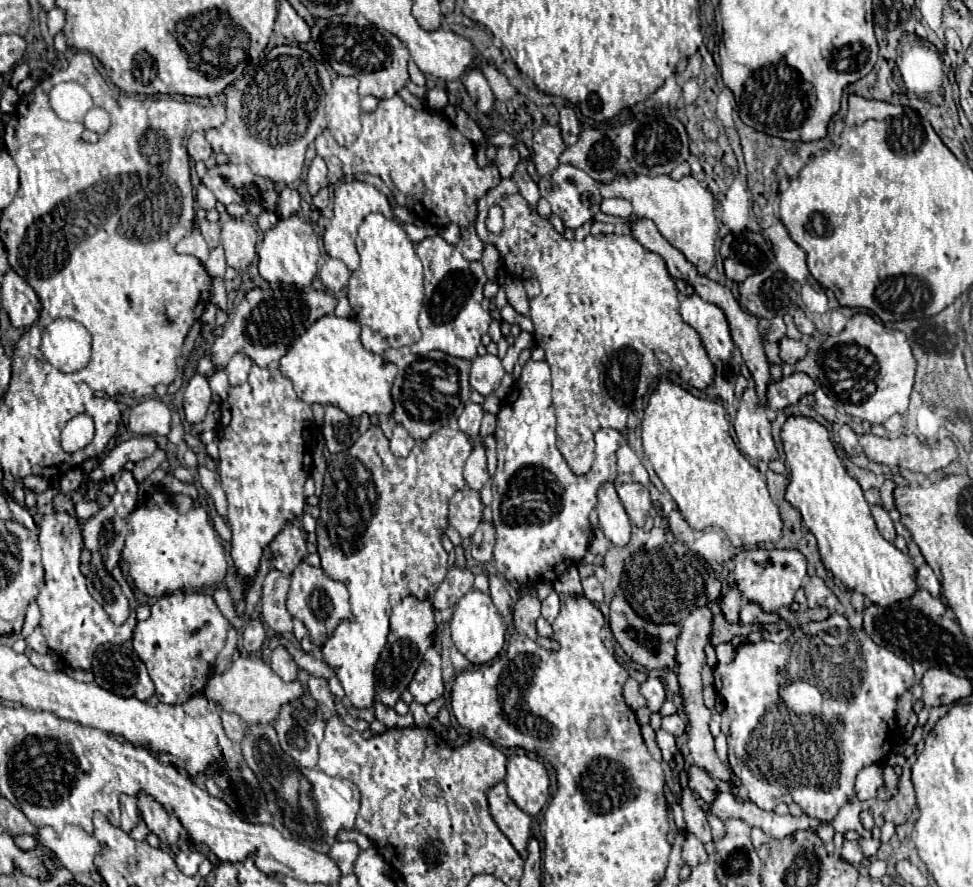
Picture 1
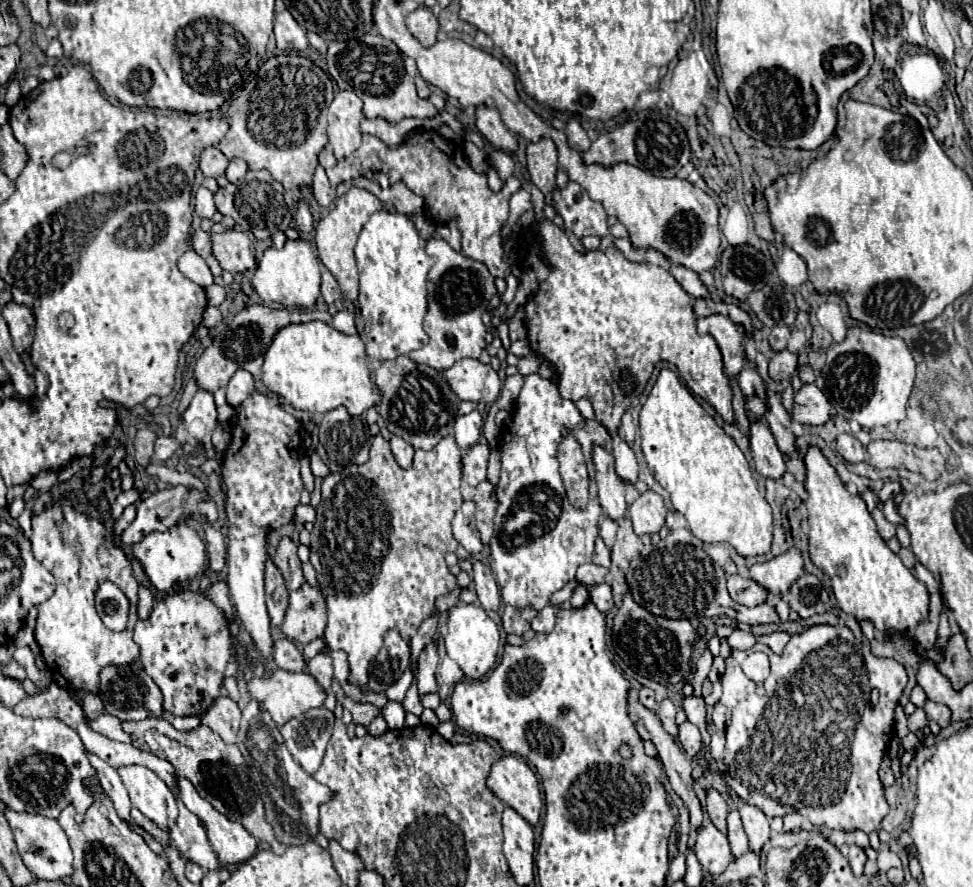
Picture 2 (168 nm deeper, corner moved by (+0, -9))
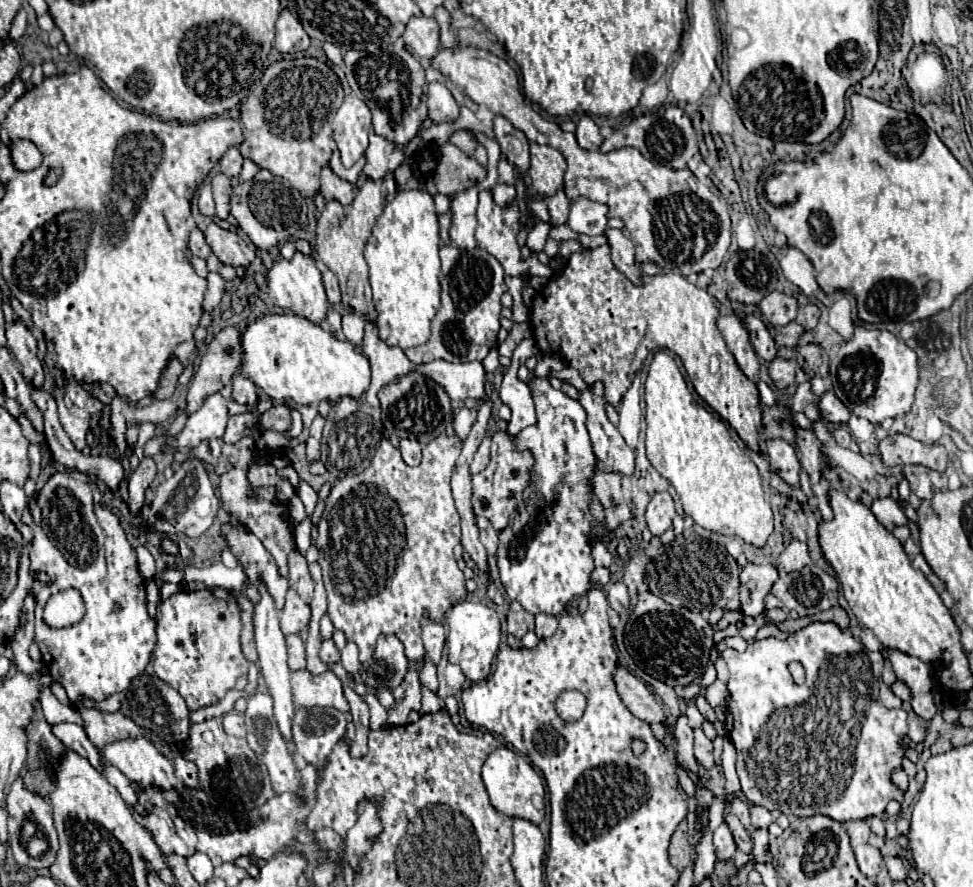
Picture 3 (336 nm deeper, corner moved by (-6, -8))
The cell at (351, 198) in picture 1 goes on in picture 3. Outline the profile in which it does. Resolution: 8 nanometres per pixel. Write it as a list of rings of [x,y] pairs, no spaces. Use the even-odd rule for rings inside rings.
[[[366,180],[350,206],[340,206],[340,202],[326,202],[324,210],[316,222],[316,252],[322,262],[338,276],[340,290],[342,290],[342,306],[362,314],[366,320],[374,320],[378,312],[374,310],[372,290],[368,282],[368,266],[364,260],[364,244],[370,238],[374,222],[380,218],[384,210],[384,196],[380,192],[380,184],[376,180]]]

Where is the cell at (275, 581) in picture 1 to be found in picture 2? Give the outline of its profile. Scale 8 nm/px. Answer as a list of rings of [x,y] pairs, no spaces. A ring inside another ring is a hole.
[[[272,559],[266,561],[266,607],[270,613],[272,627],[280,627],[288,609],[288,589]]]

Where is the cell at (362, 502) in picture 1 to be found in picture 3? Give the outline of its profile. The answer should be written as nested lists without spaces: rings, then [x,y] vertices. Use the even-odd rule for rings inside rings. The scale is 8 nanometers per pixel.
[[[440,434],[434,442],[424,446],[422,462],[412,468],[402,460],[400,450],[384,438],[370,466],[358,476],[338,480],[326,500],[316,548],[320,550],[318,564],[322,566],[328,592],[328,614],[334,628],[342,630],[350,642],[356,642],[360,648],[360,660],[370,660],[382,628],[384,634],[398,634],[410,664],[422,662],[426,658],[420,640],[422,614],[428,612],[434,620],[442,620],[444,612],[466,596],[464,574],[456,566],[452,554],[452,548],[460,542],[460,516],[450,492],[450,476],[460,448],[462,442],[458,436]]]

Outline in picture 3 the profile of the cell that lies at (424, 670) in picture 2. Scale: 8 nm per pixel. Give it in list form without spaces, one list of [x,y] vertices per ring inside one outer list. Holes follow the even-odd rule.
[[[422,616],[422,640],[428,652],[428,658],[438,664],[440,662],[440,654],[444,648],[444,640],[446,640],[446,628],[440,622],[434,622],[428,616]]]

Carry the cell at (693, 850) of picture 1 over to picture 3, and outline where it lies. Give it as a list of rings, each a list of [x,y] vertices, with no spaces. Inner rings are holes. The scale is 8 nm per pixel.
[[[722,822],[716,830],[714,830],[714,846],[716,846],[716,856],[722,860],[730,860],[736,852],[736,844],[734,838],[730,834],[730,828],[726,826],[726,822]]]

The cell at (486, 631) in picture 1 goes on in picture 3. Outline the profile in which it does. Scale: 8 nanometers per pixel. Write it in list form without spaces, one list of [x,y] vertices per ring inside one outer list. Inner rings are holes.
[[[462,600],[446,612],[448,622],[448,660],[458,664],[464,676],[472,682],[480,682],[490,674],[492,660],[500,644],[500,620],[498,614],[480,602]]]

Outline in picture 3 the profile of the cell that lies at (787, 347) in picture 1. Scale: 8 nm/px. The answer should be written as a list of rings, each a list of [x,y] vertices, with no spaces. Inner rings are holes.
[[[776,358],[768,364],[768,372],[770,378],[774,382],[774,386],[778,390],[786,390],[790,384],[794,384],[794,374],[796,374],[796,360],[784,360],[784,358]]]

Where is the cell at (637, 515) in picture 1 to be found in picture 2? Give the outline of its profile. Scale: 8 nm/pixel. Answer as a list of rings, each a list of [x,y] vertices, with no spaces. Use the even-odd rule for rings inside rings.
[[[646,491],[646,493],[638,495],[628,505],[628,517],[630,517],[630,521],[634,525],[634,533],[638,537],[658,533],[660,527],[664,525],[664,517],[666,517],[666,507],[664,507],[662,497],[654,491]]]

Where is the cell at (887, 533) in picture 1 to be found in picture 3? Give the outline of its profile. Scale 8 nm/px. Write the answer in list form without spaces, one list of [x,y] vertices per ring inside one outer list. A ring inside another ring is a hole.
[[[902,480],[900,486],[898,486],[898,498],[880,498],[880,500],[874,500],[870,510],[872,514],[876,516],[876,520],[888,530],[892,532],[896,526],[904,526],[908,524],[908,518],[904,514],[904,508],[908,504],[908,494],[910,494],[910,488],[908,488],[908,482]]]

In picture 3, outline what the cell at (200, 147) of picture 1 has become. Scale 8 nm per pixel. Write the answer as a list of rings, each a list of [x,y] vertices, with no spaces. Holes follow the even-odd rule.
[[[230,148],[226,154],[224,154],[224,158],[220,160],[220,172],[224,172],[226,176],[238,176],[240,174],[240,170],[242,170],[242,154],[240,154],[240,150],[238,148]]]

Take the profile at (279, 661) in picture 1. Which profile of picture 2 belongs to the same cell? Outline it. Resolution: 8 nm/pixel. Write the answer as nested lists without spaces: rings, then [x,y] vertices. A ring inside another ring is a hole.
[[[280,639],[274,643],[274,661],[284,671],[292,671],[292,673],[304,671],[304,657],[296,649],[296,645],[288,639]]]

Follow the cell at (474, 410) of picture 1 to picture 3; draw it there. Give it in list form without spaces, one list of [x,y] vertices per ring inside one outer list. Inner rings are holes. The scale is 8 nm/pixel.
[[[462,408],[454,418],[454,432],[460,440],[464,440],[470,432],[470,426],[476,422],[476,410],[474,408]]]

